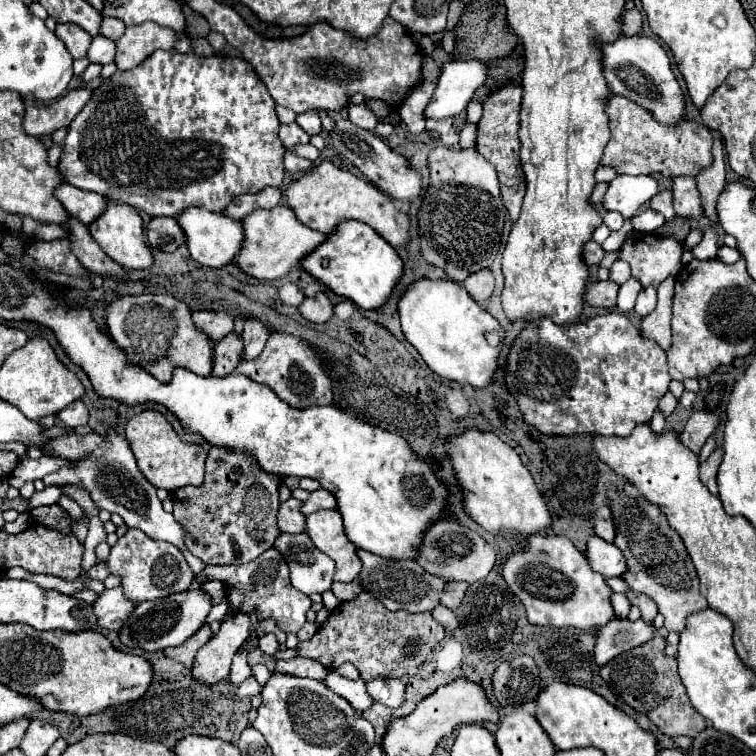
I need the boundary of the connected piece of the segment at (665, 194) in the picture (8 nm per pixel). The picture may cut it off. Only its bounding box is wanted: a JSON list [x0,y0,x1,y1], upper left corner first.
[650,188,675,218]

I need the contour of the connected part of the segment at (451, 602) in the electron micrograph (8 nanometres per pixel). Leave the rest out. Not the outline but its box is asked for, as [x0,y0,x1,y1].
[441,582,469,610]

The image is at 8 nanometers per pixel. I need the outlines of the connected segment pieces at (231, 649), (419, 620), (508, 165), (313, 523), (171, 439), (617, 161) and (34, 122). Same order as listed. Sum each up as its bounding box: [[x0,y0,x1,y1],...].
[[193,614,251,684],[299,592,445,682],[477,86,525,220],[307,510,361,582],[125,410,205,488],[601,94,713,176],[23,86,91,136]]

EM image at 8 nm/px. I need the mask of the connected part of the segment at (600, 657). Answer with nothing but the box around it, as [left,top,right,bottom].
[595,618,667,666]

